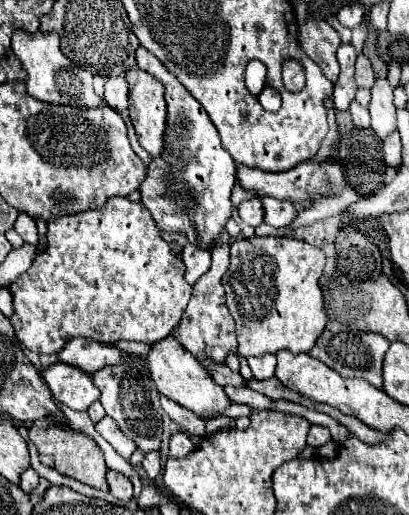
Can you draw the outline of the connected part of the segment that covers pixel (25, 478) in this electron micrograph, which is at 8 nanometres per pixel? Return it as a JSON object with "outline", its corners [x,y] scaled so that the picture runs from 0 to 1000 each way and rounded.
{"outline":[[[64,909],[54,920],[49,920],[49,936],[44,944],[59,951],[59,955],[78,955],[78,948],[93,940],[93,920],[78,913],[78,909]]]}

